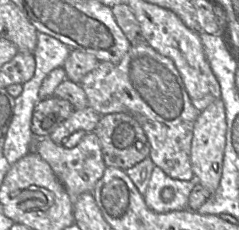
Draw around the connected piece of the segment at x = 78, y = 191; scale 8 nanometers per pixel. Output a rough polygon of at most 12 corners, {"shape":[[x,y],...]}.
{"shape":[[85,134],[72,148],[38,137],[72,204],[92,193],[107,167],[99,139]]}

